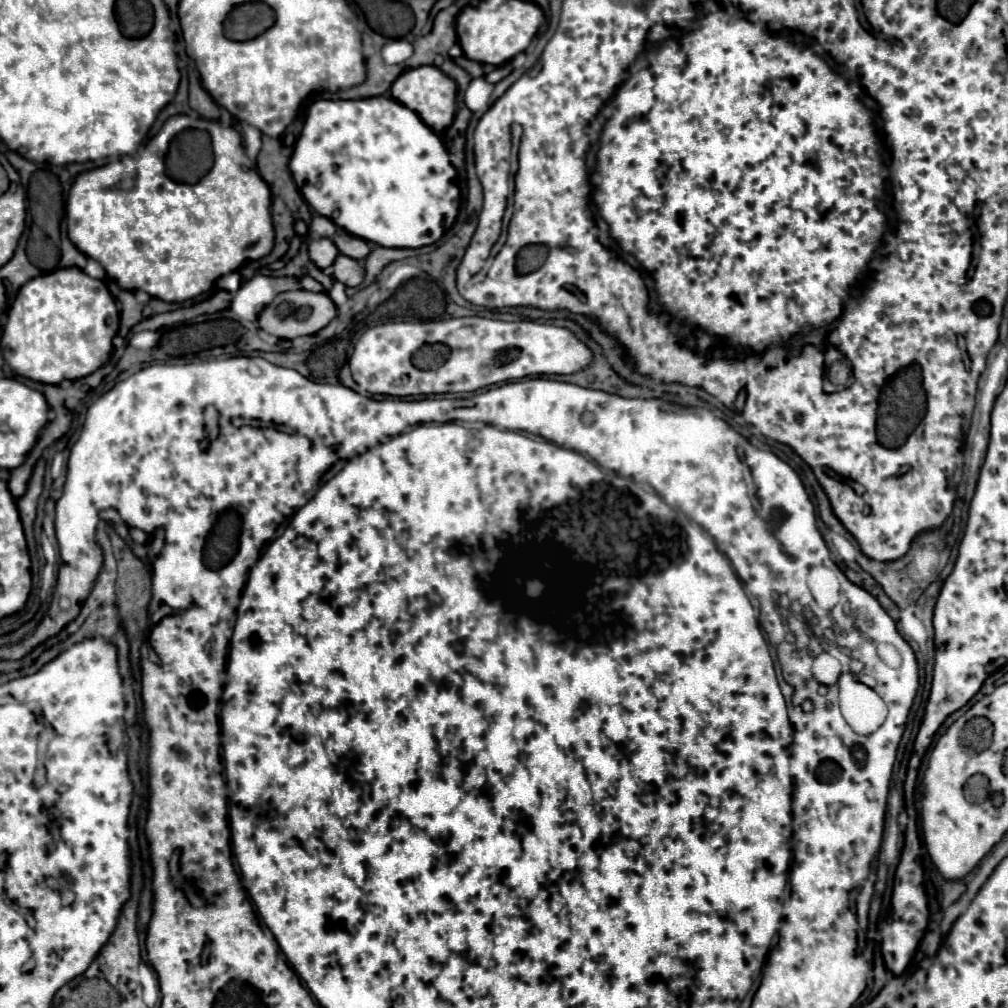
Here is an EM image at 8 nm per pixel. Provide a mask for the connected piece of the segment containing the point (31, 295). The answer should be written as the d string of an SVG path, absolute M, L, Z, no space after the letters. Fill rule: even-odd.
M79 268L53 270L51 274L31 278L17 292L3 330L1 352L7 364L29 380L43 384L77 380L109 360L119 320L115 300L101 280L87 276Z

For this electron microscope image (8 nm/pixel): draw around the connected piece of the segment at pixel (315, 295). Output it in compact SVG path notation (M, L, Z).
M293 290L279 294L261 314L259 326L277 338L293 340L297 336L309 336L325 328L335 318L335 304L327 296L327 292L307 292L307 290Z

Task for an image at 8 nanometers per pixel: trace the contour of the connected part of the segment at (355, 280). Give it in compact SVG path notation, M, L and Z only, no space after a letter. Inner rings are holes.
M339 254L333 262L333 278L343 282L345 286L359 286L363 282L365 270L361 268L361 264L353 258L347 258L343 254Z

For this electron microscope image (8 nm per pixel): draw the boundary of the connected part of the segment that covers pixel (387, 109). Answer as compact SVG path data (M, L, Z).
M385 96L313 102L289 170L317 214L385 248L433 244L459 212L457 174L441 138L415 112Z

